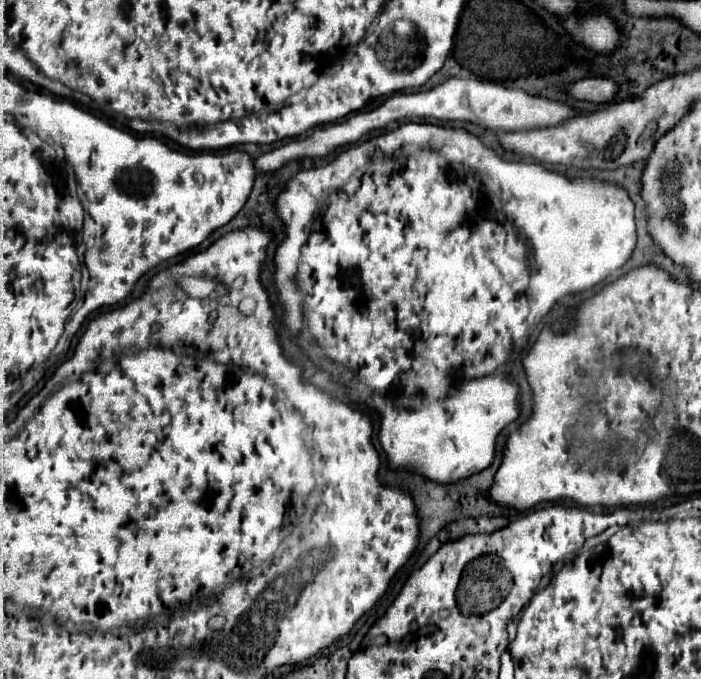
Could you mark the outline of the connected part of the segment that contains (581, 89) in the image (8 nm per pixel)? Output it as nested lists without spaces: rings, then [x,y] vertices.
[[[585,78],[569,86],[569,94],[573,94],[577,100],[587,100],[587,102],[611,102],[617,94],[619,86],[613,80],[607,78]]]

